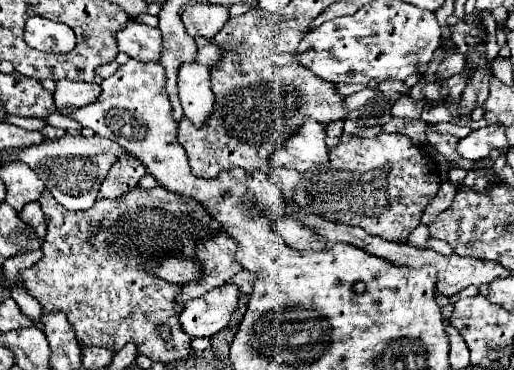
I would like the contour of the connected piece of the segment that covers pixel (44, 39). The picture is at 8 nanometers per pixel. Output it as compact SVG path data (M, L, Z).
M29 17L25 43L45 53L69 53L75 47L75 33L63 23L49 21L45 17Z

